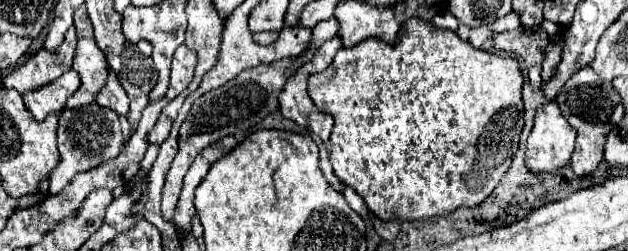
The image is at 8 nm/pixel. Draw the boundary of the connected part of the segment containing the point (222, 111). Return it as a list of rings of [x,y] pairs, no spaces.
[[[334,17],[320,21],[314,29],[312,29],[312,41],[310,47],[306,49],[306,53],[302,53],[298,59],[288,59],[288,61],[276,61],[272,65],[260,65],[260,67],[252,67],[246,69],[244,73],[240,73],[236,79],[228,81],[226,85],[202,95],[190,109],[182,129],[180,129],[180,149],[176,159],[172,161],[172,167],[166,175],[166,183],[162,189],[162,217],[166,221],[172,221],[174,211],[176,211],[176,201],[180,197],[180,189],[182,189],[182,179],[186,175],[186,171],[190,169],[192,161],[196,159],[196,155],[216,143],[218,139],[226,137],[226,135],[238,135],[240,131],[250,129],[252,125],[256,125],[258,121],[262,121],[266,115],[274,113],[278,109],[278,95],[284,87],[284,83],[288,81],[288,77],[292,77],[306,61],[310,61],[310,57],[314,55],[314,51],[328,39],[332,39],[338,33],[338,21]]]

